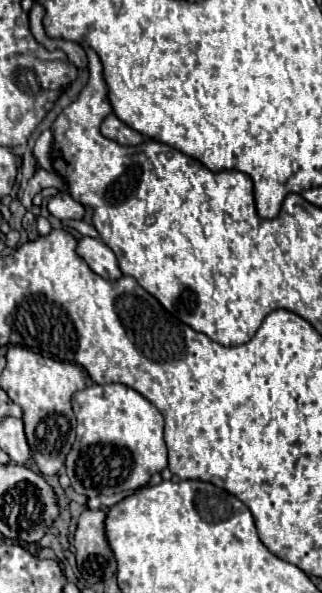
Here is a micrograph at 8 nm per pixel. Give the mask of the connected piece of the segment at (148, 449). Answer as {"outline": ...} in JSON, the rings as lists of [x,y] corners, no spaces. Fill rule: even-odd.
{"outline":[[[90,385],[72,397],[78,419],[76,443],[66,457],[66,473],[72,489],[86,497],[114,495],[138,489],[150,481],[154,473],[168,467],[164,445],[164,417],[138,391],[126,385]]]}

